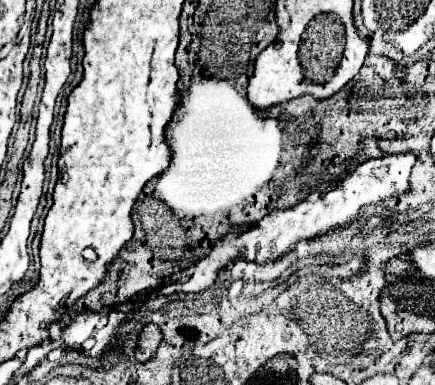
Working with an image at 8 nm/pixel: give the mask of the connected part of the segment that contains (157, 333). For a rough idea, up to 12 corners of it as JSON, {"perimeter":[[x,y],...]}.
{"perimeter":[[147,324],[139,336],[135,358],[147,362],[157,352],[163,332]]}

